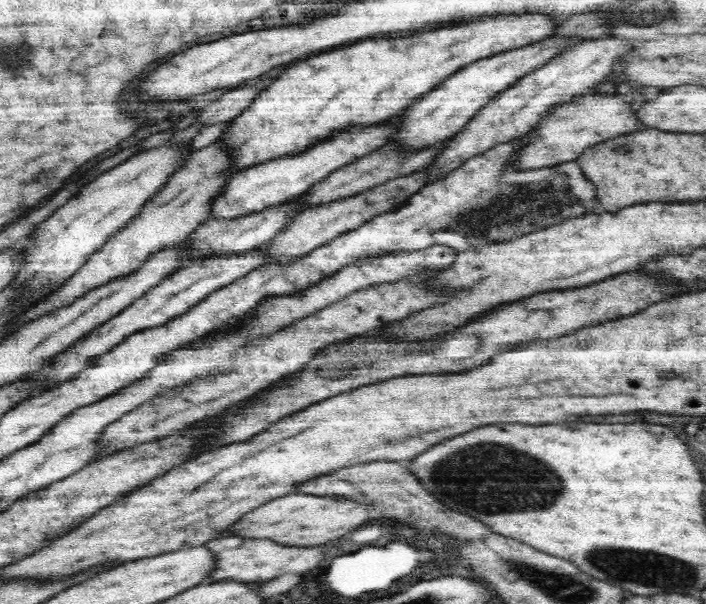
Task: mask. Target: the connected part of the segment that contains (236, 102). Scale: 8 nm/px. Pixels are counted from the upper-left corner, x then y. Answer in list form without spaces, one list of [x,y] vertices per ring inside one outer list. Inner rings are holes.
[[[260,82],[256,86],[250,88],[229,88],[216,100],[210,102],[207,107],[200,110],[197,121],[202,122],[203,126],[214,126],[220,122],[231,122],[236,118],[242,110],[252,104],[252,100],[264,90],[264,86],[268,86],[268,82]]]

